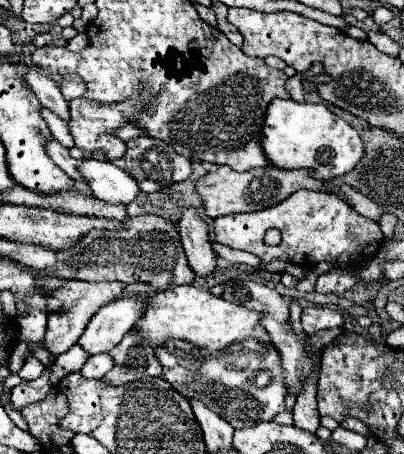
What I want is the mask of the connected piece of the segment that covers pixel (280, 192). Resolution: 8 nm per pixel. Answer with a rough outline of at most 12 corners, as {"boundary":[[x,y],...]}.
{"boundary":[[224,165],[196,181],[204,213],[268,209],[322,189],[302,169],[238,173]]}

